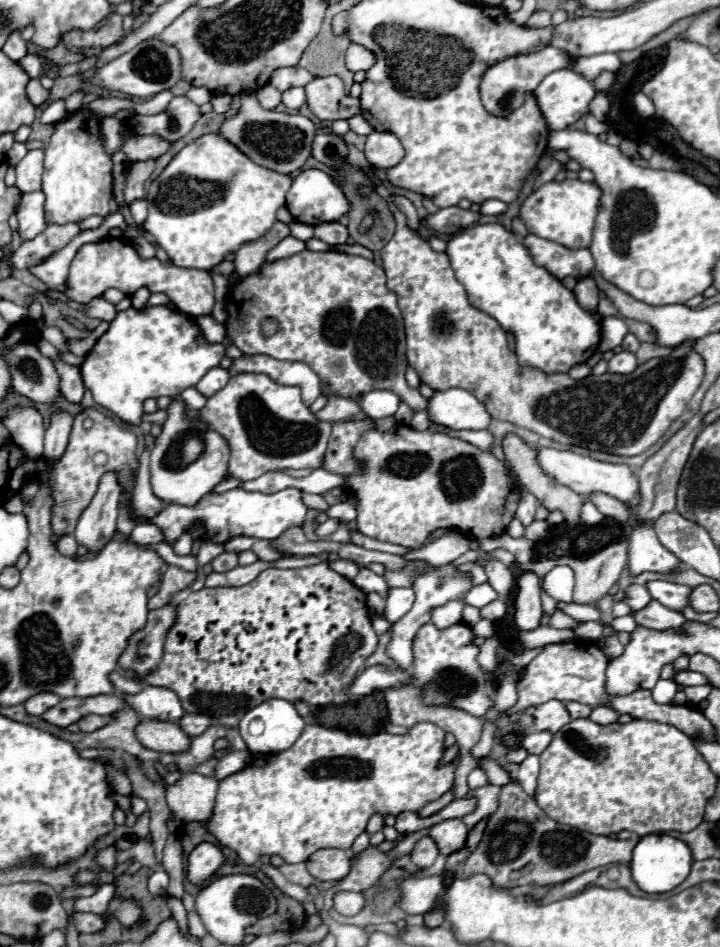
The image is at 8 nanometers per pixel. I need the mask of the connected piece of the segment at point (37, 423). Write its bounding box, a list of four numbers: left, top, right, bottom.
[2,406,44,458]

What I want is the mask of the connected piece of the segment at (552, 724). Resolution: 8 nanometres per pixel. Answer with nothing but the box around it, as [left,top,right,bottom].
[526,700,572,732]

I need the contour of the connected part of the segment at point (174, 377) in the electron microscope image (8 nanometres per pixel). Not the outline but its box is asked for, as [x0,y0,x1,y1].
[80,306,224,426]

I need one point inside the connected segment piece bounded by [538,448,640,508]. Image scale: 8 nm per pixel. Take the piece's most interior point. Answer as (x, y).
(583, 474)

